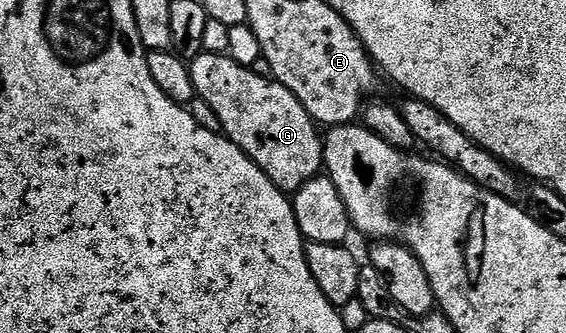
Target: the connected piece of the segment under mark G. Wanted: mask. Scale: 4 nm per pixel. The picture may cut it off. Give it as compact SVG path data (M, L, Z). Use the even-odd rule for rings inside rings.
M202 52L191 58L190 68L196 96L210 103L223 136L230 138L285 194L295 194L324 169L324 142L317 122L279 81L263 72L255 73L255 68L239 65L222 53Z

